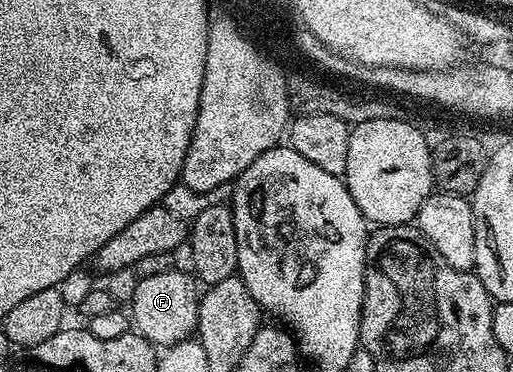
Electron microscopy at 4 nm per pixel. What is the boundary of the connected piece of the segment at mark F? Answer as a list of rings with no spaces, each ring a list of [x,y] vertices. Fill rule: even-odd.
[[[178,269],[153,273],[153,277],[140,279],[137,293],[133,293],[129,314],[134,330],[146,337],[156,348],[173,347],[175,343],[190,340],[196,334],[201,295],[198,290],[195,292],[196,280],[188,272],[187,275]]]

